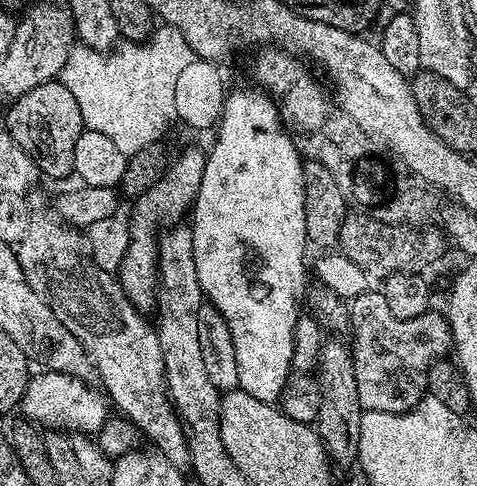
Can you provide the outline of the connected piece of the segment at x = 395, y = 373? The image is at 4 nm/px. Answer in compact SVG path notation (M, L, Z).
M374 288L356 296L349 305L348 330L354 333L352 355L363 411L403 414L414 409L427 393L426 377L432 364L451 353L454 337L449 317L445 313L437 314L437 309L431 308L420 316L400 320L388 312L384 296Z

